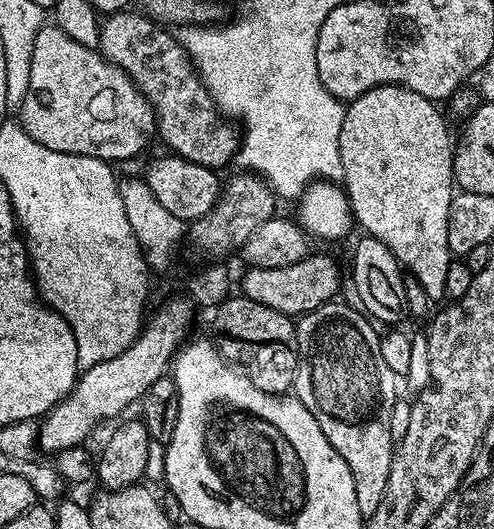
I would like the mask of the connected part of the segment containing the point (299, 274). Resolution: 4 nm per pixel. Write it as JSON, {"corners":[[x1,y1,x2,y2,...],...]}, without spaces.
{"corners":[[309,255,290,267,270,267,269,269,245,268,240,281,239,292,262,307,270,307,279,313,296,319,301,315,327,305,341,292,340,269,332,257]]}

